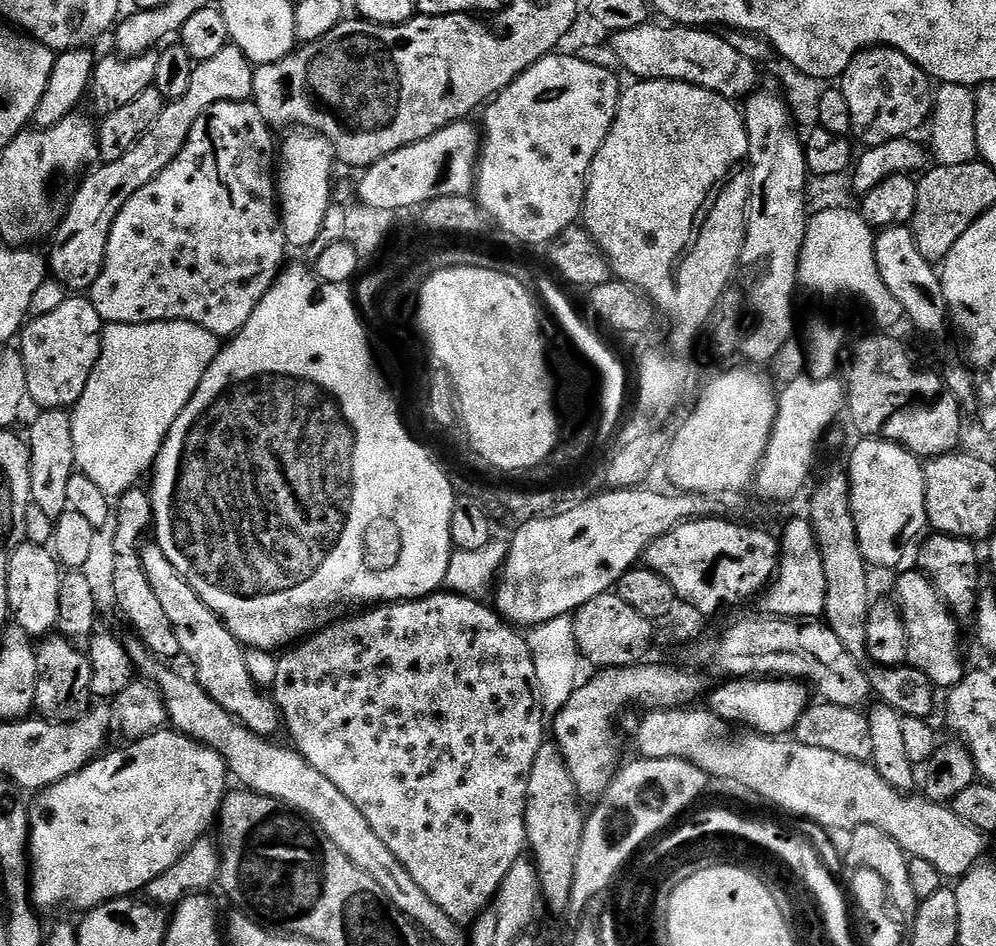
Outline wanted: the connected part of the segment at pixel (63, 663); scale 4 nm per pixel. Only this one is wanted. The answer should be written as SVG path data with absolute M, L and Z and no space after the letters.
M59 634L49 635L39 641L36 657L38 658L38 690L36 691L35 711L45 720L67 722L79 720L89 711L88 703L94 700L90 678L92 667L87 651L72 644Z

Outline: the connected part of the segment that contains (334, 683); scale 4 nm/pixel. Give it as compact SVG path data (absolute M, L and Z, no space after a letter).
M441 590L418 600L384 602L372 606L361 616L340 620L337 624L321 627L295 646L289 647L278 659L278 678L274 678L270 692L280 708L283 727L292 735L295 751L322 774L330 778L354 806L358 806L362 818L370 822L370 830L382 838L386 850L406 866L410 878L426 892L434 906L440 906L451 920L472 922L491 904L502 886L502 878L510 874L510 866L522 859L526 852L526 782L530 782L530 770L534 757L546 742L546 713L544 699L538 686L538 670L534 670L534 658L527 639L509 624L495 607L482 604L479 599L457 596Z

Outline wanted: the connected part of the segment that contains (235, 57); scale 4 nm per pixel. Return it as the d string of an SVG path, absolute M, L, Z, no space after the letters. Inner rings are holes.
M231 42L227 43L214 58L197 63L193 67L190 86L186 86L179 98L165 103L158 118L154 118L152 125L121 156L93 167L79 181L80 189L73 194L72 200L70 196L67 201L64 218L52 236L52 252L48 254L51 275L59 280L65 289L84 290L96 279L100 267L104 264L108 230L112 227L114 218L130 197L138 194L142 186L158 178L158 174L162 174L162 170L166 170L166 166L170 166L174 158L178 158L196 119L218 102L252 100L253 71L254 65L246 59L244 51Z

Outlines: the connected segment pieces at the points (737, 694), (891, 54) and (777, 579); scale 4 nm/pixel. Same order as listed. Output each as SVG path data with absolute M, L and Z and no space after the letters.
M728 678L723 681L721 688L713 687L707 693L707 711L715 714L720 720L728 721L729 725L745 724L745 729L761 736L784 738L795 729L810 703L810 692L799 680L785 680L783 678Z
M877 46L858 52L838 80L838 90L844 96L849 112L851 135L857 141L860 139L864 148L873 148L882 142L912 134L926 120L930 102L928 84L930 77L898 50Z
M807 519L790 521L785 526L784 533L779 533L778 543L780 559L776 566L776 574L762 596L763 611L781 620L812 622L823 617L826 606L826 574L812 527Z

